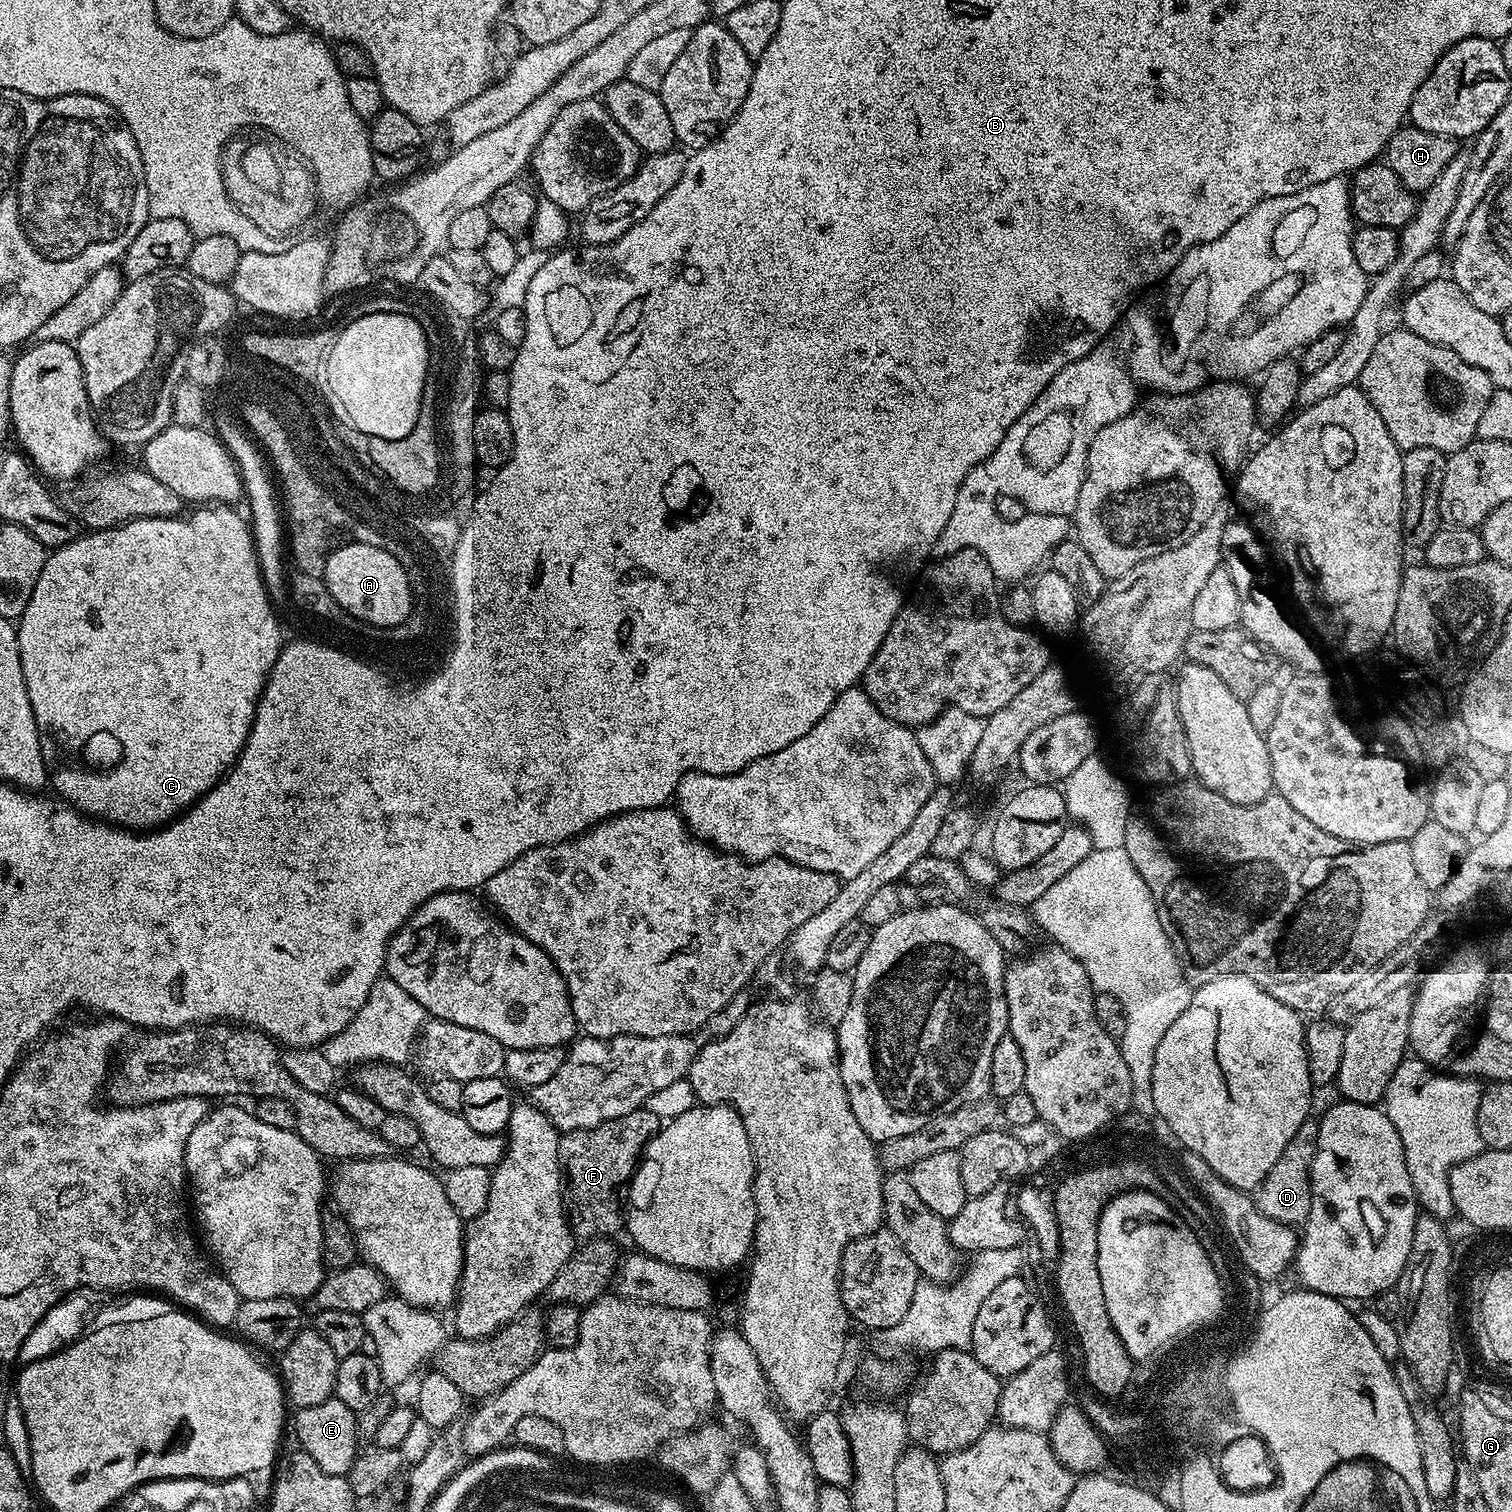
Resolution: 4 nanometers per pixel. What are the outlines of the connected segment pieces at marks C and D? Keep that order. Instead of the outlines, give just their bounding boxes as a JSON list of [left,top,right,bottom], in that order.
[[16,506,282,830],[1255,1119,1319,1226]]

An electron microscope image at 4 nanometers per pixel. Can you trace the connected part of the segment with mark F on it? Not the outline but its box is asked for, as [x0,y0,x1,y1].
[560,1106,662,1241]

